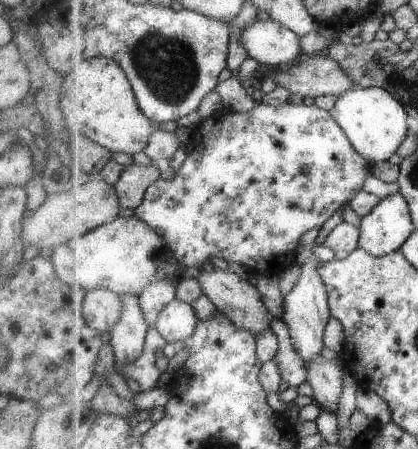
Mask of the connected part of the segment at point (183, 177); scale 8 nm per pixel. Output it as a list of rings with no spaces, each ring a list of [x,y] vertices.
[[[284,103],[279,106],[271,106],[271,104],[258,104],[247,112],[233,112],[231,109],[220,110],[211,118],[200,123],[193,130],[193,136],[190,143],[186,146],[186,159],[177,171],[175,178],[171,182],[153,182],[141,206],[133,213],[138,220],[149,224],[160,238],[165,240],[168,249],[173,256],[179,260],[183,268],[192,272],[199,272],[210,267],[209,258],[221,258],[226,262],[237,262],[250,273],[263,274],[267,271],[282,271],[285,267],[293,266],[293,261],[297,254],[297,246],[301,236],[311,230],[323,226],[341,206],[345,207],[351,200],[359,194],[363,189],[367,178],[371,175],[372,164],[363,158],[357,150],[355,150],[351,140],[347,137],[346,131],[335,121],[333,115],[327,110],[318,108],[315,104],[307,106],[307,104]]]

